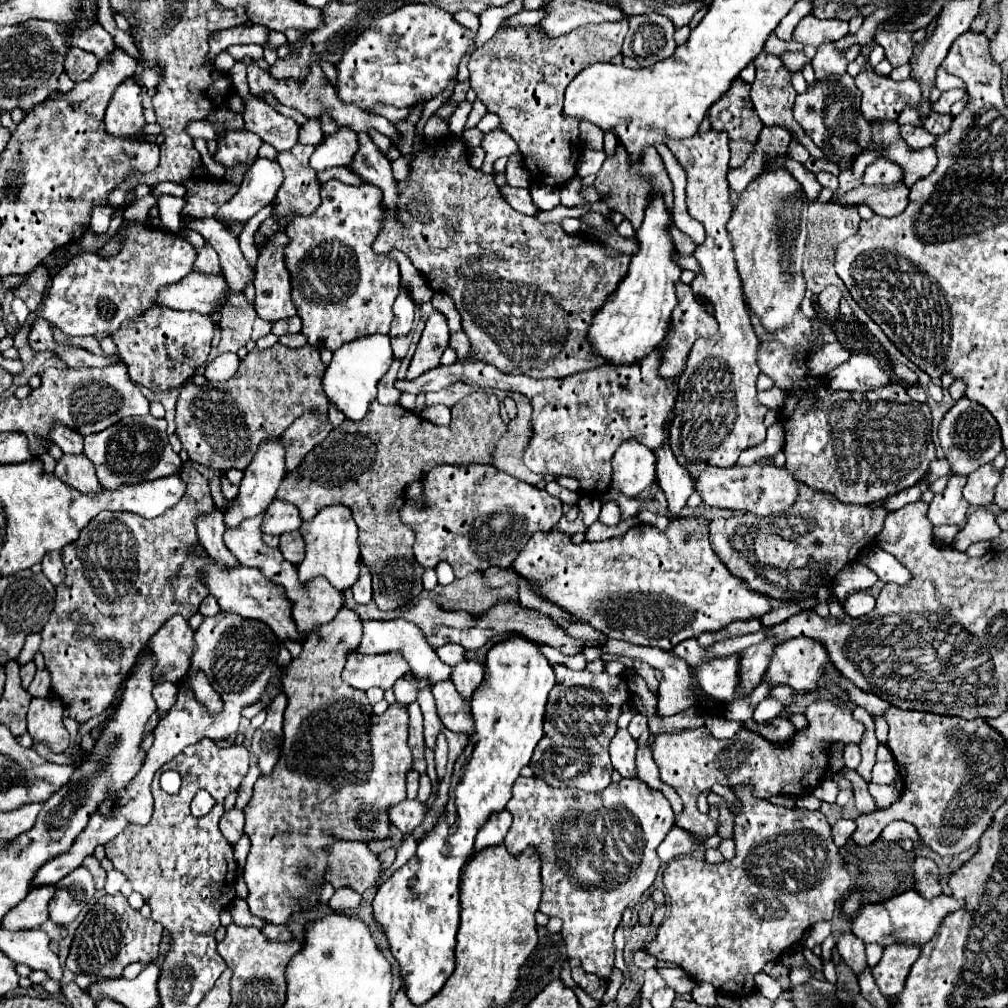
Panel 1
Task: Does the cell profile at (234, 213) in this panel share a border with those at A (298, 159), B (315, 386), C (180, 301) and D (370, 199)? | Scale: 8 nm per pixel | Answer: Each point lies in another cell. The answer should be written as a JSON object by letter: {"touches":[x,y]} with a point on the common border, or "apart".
{"A":{"touches":[283,178]},"B":"apart","C":"apart","D":"apart"}

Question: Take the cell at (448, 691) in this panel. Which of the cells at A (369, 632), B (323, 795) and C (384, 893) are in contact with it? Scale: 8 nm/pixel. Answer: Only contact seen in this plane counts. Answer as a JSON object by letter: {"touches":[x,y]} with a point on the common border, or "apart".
{"A":{"touches":[440,681]},"B":"apart","C":{"touches":[472,718]}}

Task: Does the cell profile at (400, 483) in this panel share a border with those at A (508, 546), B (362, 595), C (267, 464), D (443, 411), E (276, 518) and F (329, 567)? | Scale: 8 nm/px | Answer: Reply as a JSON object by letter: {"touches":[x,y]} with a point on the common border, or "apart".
{"A":{"touches":[413,533]},"B":{"touches":[371,577]},"C":{"touches":[279,485]},"D":{"touches":[437,424]},"E":{"touches":[292,504]},"F":{"touches":[353,519]}}

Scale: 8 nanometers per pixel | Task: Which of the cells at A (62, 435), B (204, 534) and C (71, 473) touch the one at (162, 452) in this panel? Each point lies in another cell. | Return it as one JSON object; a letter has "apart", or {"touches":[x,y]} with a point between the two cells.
{"A":{"touches":[83,443]},"B":"apart","C":{"touches":[94,468]}}

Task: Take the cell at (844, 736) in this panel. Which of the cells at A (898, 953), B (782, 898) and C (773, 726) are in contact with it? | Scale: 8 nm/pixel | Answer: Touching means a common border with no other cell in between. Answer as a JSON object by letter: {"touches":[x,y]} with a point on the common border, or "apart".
{"A":"apart","B":{"touches":[751,789]},"C":{"touches":[767,738]}}

